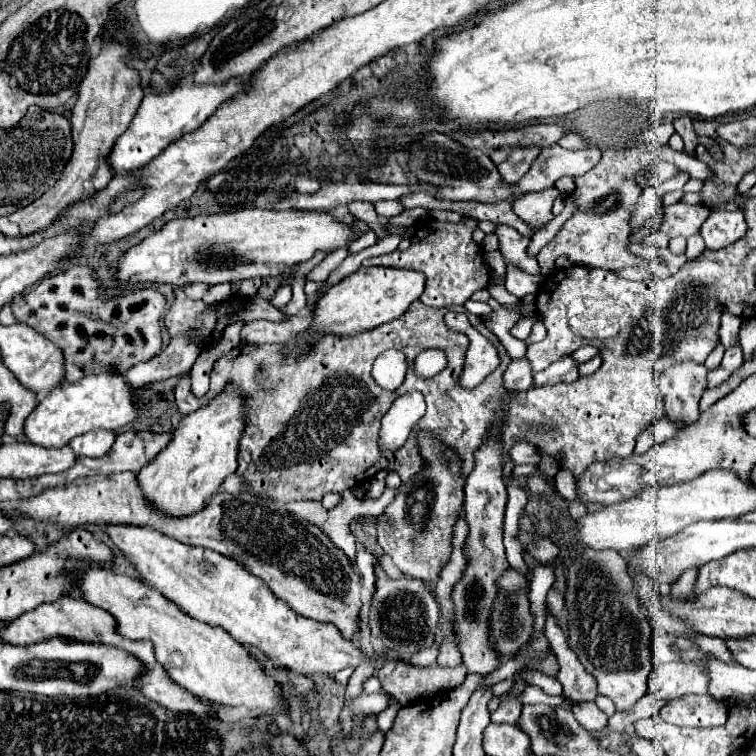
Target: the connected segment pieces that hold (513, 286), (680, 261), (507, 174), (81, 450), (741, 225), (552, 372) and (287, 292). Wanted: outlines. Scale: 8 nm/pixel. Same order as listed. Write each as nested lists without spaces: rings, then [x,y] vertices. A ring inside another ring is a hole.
[[[507,266],[507,290],[517,298],[523,298],[525,294],[535,294],[539,286],[541,286],[541,276],[523,274],[515,266]]]
[[[663,250],[661,258],[667,262],[667,266],[669,266],[671,272],[677,272],[687,262],[687,256],[685,254],[671,254],[669,250]]]
[[[515,148],[509,154],[509,160],[499,164],[497,170],[505,182],[517,182],[521,176],[527,174],[533,158],[539,154],[539,148]]]
[[[93,430],[87,434],[77,436],[69,446],[73,448],[75,456],[87,456],[87,458],[101,458],[109,452],[109,448],[115,442],[113,432],[103,432],[103,430]]]
[[[741,210],[735,212],[713,212],[701,226],[701,236],[707,248],[725,248],[735,240],[743,238],[747,232],[747,222]]]
[[[571,354],[559,358],[549,367],[533,374],[534,386],[553,386],[559,383],[569,383],[579,378],[579,364],[571,358]]]
[[[281,286],[281,288],[277,290],[277,294],[273,296],[271,304],[277,306],[277,308],[281,308],[281,306],[285,306],[289,300],[291,300],[291,286]]]

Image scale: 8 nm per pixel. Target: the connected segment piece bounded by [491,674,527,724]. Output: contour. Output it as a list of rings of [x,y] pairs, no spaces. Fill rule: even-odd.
[[[515,674],[515,680],[517,680],[517,684],[515,684],[515,688],[509,692],[507,700],[505,700],[495,712],[491,712],[491,722],[508,724],[517,723],[519,714],[521,714],[521,704],[519,704],[519,700],[517,700],[517,694],[519,694],[527,684],[519,678],[519,674]]]

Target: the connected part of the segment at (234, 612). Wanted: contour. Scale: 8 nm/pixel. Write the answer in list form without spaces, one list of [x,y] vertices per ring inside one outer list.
[[[103,524],[103,530],[135,566],[143,580],[179,604],[189,616],[211,626],[225,628],[237,642],[259,648],[293,672],[333,676],[347,666],[355,668],[367,660],[361,648],[343,638],[333,624],[299,616],[283,600],[277,600],[273,592],[265,588],[263,580],[255,578],[219,552],[185,546],[147,526]]]

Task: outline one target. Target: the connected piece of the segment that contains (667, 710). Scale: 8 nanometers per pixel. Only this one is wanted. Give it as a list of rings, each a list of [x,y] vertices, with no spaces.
[[[685,694],[677,700],[671,700],[669,704],[665,704],[661,708],[661,718],[677,724],[677,726],[699,726],[699,728],[707,728],[707,726],[721,726],[725,724],[727,716],[729,716],[729,704],[725,702],[717,702],[707,694]]]

